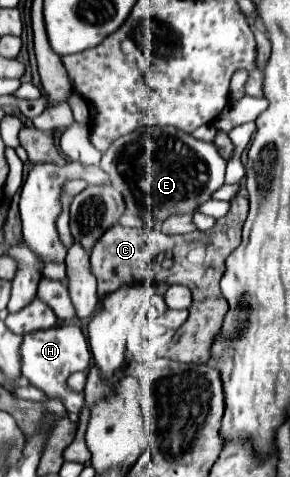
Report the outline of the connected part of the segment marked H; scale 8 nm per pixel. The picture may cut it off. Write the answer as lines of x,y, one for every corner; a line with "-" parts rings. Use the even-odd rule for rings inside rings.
59,325
45,331
33,331
23,337
21,343
21,371
31,385
43,389
47,397
61,397
67,411
77,413
83,407
83,395
73,393
67,387
67,377
75,371
85,371
91,365
91,349
87,337
79,325

